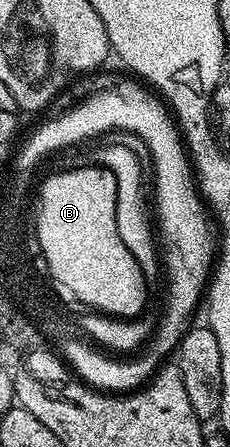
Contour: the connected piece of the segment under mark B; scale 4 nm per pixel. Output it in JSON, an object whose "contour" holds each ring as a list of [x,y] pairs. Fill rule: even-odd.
{"contour":[[[78,170],[74,176],[56,176],[51,180],[50,186],[43,193],[43,214],[38,218],[41,252],[46,258],[50,277],[57,284],[61,283],[75,299],[82,300],[89,310],[110,317],[137,318],[145,308],[147,285],[144,271],[140,269],[131,250],[127,250],[123,238],[119,238],[115,174],[108,170],[96,171]]]}

